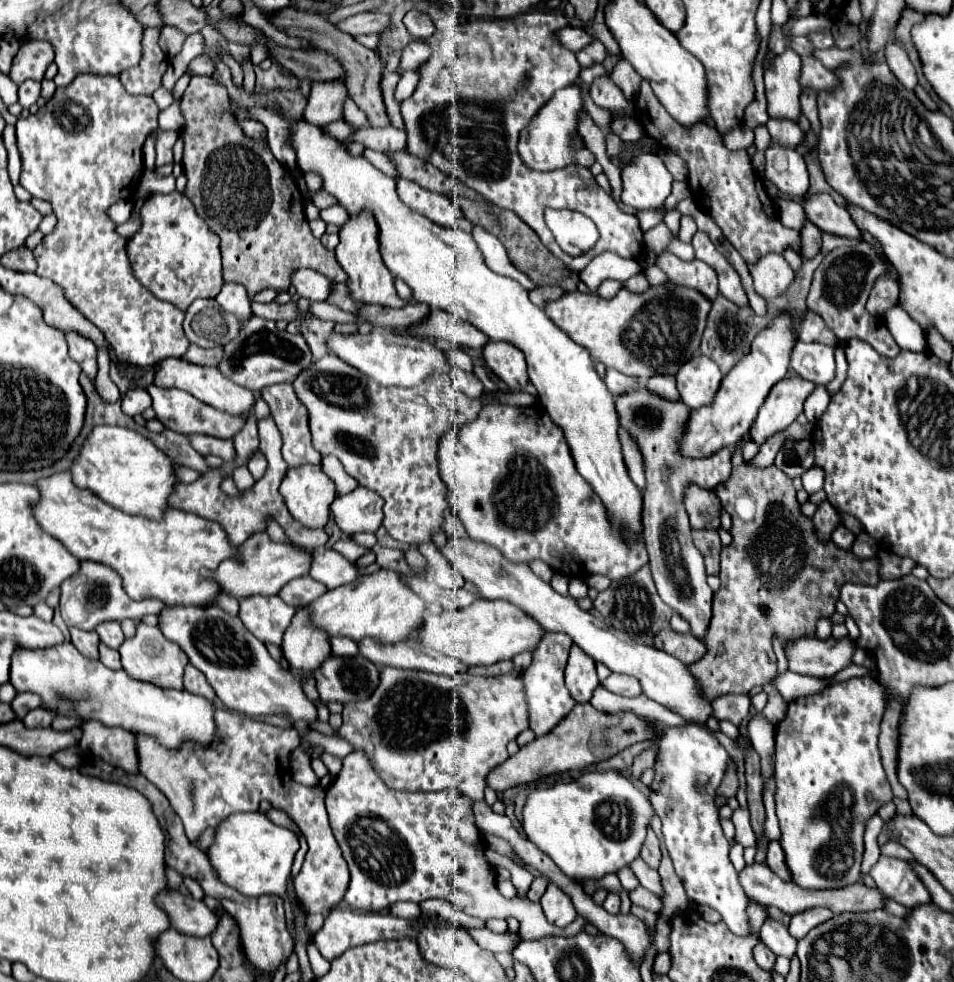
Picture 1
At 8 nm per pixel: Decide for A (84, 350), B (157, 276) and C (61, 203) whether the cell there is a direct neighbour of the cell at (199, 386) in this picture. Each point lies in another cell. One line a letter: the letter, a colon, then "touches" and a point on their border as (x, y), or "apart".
A: apart
B: apart
C: touches (166, 357)

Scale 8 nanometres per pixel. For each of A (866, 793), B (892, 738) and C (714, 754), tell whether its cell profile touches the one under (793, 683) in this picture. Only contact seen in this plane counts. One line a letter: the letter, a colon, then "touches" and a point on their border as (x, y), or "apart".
A: touches (809, 694)
B: apart
C: apart

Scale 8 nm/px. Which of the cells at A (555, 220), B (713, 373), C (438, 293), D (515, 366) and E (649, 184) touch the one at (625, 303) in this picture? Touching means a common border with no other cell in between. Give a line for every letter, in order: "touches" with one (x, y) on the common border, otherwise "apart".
A: apart
B: touches (685, 362)
C: touches (568, 335)
D: apart
E: apart

